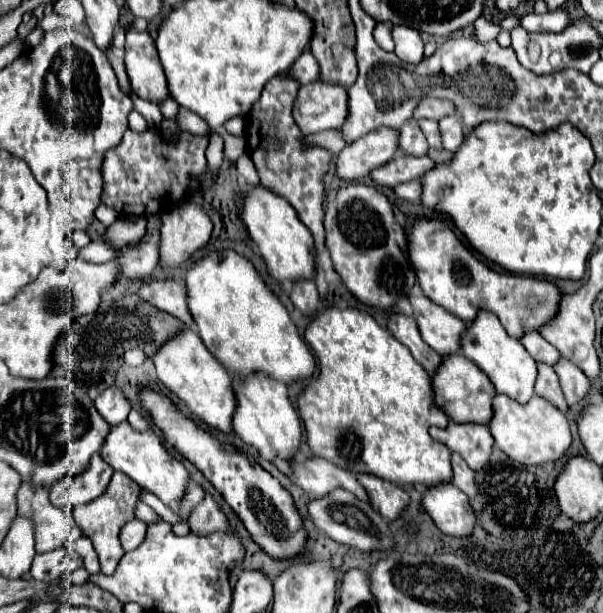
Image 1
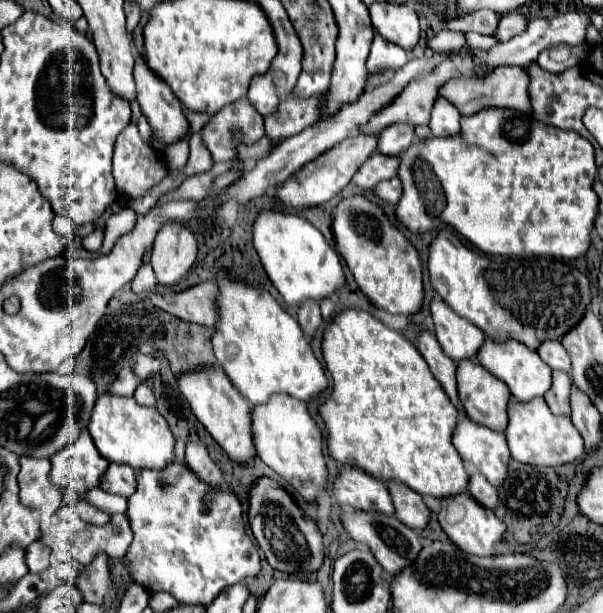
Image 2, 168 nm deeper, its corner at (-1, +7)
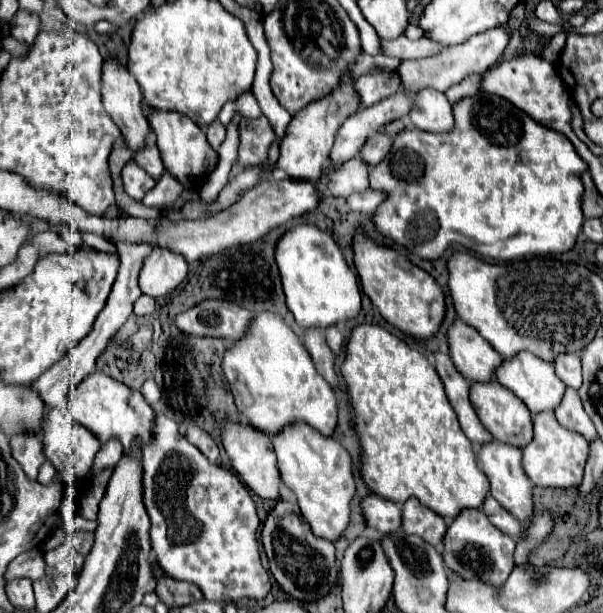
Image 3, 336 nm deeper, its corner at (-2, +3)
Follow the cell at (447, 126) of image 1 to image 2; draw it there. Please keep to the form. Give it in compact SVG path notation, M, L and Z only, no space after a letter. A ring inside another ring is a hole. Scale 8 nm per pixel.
M435 99L433 111L431 111L431 121L429 127L435 137L453 137L459 133L459 111L453 103L447 99Z

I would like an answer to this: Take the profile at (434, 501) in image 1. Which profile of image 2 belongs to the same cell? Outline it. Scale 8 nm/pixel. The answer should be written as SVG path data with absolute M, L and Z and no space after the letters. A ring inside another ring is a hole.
M463 491L461 495L455 495L453 499L441 499L439 523L441 523L443 531L449 535L449 539L457 547L461 547L465 553L471 553L471 555L495 555L495 543L499 543L503 539L503 531L505 531L505 525L495 517L495 513L481 507L467 491ZM451 505L461 505L461 519L447 517Z

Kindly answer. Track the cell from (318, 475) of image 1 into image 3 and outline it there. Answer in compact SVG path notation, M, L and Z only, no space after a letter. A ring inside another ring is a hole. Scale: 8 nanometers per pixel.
M368 495L362 501L362 509L368 525L378 529L382 535L390 535L402 525L402 507L394 501L382 499L380 495Z

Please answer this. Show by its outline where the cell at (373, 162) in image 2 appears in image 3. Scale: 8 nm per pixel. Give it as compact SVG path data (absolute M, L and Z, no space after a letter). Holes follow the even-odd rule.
M354 157L338 167L332 167L328 171L330 177L330 193L334 197L348 197L356 191L368 189L368 165Z

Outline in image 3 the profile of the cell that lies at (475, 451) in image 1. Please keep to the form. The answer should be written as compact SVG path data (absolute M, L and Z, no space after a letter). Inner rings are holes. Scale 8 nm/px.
M492 441L482 445L482 449L478 451L478 463L490 481L490 495L502 507L506 507L506 511L510 511L520 523L526 523L532 515L534 505L532 505L532 483L522 469L522 451L518 447L504 445L500 441Z

